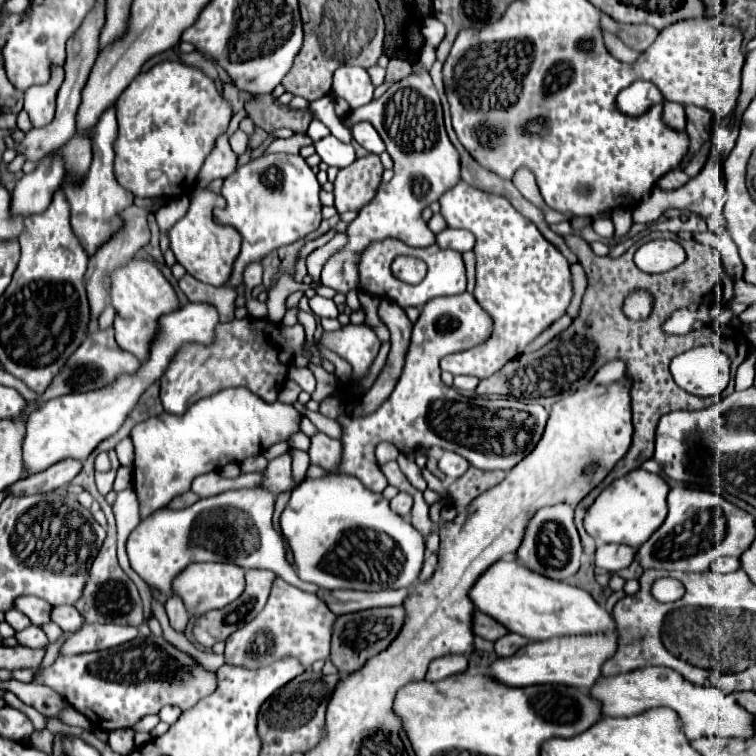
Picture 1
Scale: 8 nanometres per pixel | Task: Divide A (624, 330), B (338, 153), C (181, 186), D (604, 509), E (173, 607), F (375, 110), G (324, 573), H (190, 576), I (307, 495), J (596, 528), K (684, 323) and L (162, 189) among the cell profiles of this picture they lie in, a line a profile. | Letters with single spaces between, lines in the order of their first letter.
A
B
C L
D J
E
F
G I
H
K

